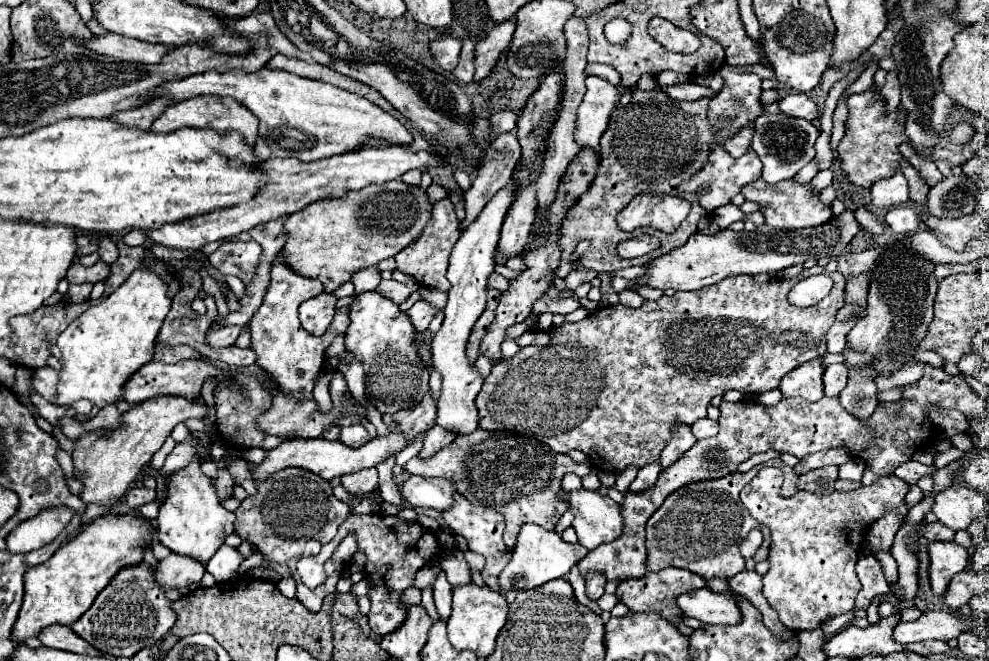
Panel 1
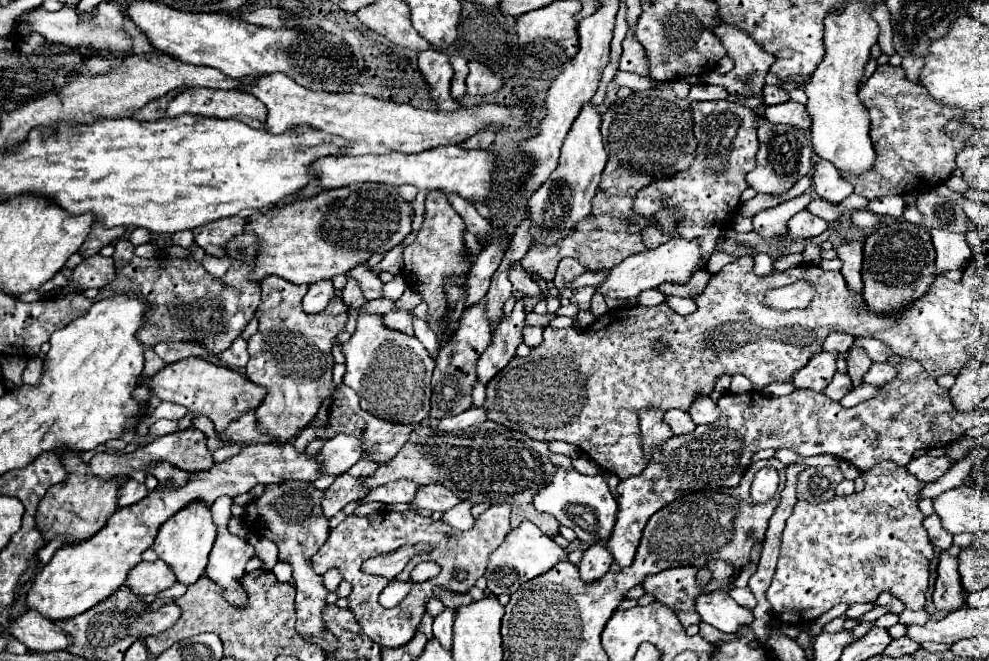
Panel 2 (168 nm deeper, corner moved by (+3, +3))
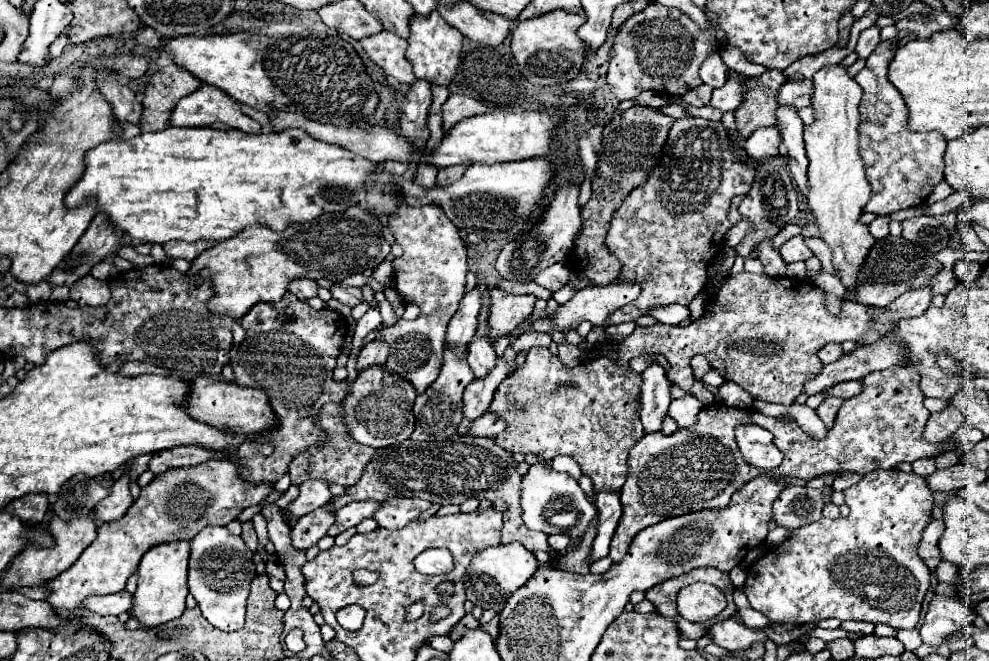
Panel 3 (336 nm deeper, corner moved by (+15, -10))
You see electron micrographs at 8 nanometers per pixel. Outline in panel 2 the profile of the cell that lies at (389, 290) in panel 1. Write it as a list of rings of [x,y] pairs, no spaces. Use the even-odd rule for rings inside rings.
[[[358,265],[356,269],[350,271],[350,277],[356,279],[360,283],[360,289],[364,293],[366,299],[378,299],[382,295],[382,287],[384,283],[380,281],[380,277],[376,273],[372,273],[366,265]]]

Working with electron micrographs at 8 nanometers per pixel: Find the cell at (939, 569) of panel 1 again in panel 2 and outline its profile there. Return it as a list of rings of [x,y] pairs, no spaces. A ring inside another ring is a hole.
[[[942,553],[938,563],[938,579],[934,589],[934,605],[938,611],[956,611],[966,605],[966,593],[960,583],[956,559]]]

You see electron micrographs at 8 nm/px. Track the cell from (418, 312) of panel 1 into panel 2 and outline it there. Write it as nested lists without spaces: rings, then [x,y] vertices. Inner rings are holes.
[[[390,311],[382,317],[382,323],[384,323],[384,327],[388,327],[392,331],[400,331],[400,333],[406,333],[406,335],[414,333],[412,317],[410,317],[408,311]]]

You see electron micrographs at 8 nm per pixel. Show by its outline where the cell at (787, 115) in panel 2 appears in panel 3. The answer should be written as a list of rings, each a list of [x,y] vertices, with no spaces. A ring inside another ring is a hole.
[[[776,124],[774,126],[764,126],[764,128],[752,132],[752,136],[744,144],[744,150],[748,152],[750,158],[762,160],[762,158],[778,154],[780,142],[782,142],[782,138],[780,138],[778,126]]]

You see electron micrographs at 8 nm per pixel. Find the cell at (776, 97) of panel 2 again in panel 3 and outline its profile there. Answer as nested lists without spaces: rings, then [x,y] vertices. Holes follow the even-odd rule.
[[[800,80],[800,82],[786,82],[778,90],[778,106],[792,106],[792,108],[804,108],[810,106],[812,96],[812,82]]]

